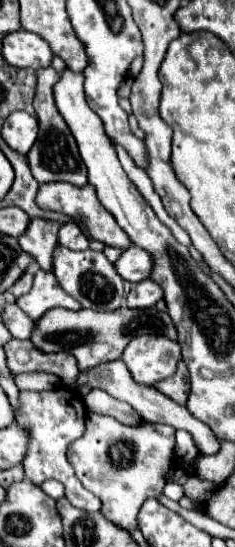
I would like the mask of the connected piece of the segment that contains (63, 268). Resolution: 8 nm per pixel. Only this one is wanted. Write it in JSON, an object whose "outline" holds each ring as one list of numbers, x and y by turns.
{"outline":[[56,244,54,276,58,278,58,284,82,304,82,308,106,312,106,310,116,310,122,306,124,280,122,280,122,276,118,276,114,264,110,264,110,260,102,252,94,252,94,250,74,252,74,250,68,250,68,248]]}

